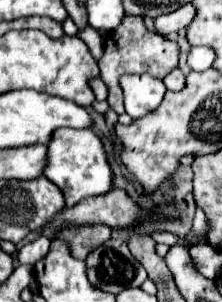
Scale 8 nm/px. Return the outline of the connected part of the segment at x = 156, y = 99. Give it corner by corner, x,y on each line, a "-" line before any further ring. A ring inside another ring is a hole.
148,74
144,76
128,76
120,78
120,86
124,92
124,106
132,118
142,118
144,114
156,110
160,106
166,86
162,80
156,80

